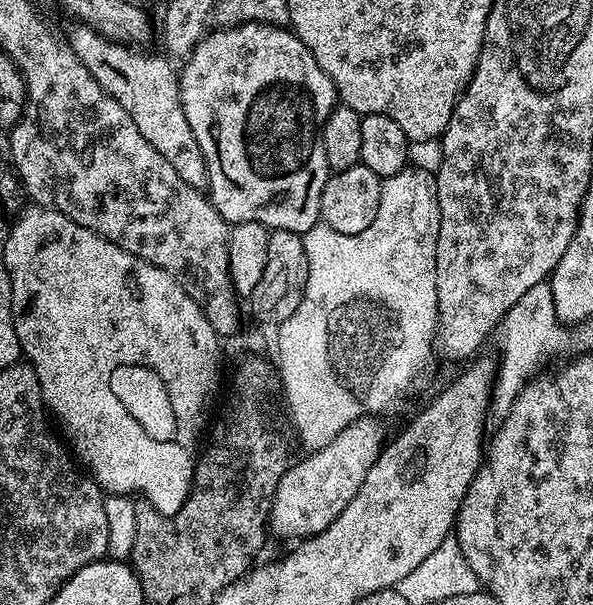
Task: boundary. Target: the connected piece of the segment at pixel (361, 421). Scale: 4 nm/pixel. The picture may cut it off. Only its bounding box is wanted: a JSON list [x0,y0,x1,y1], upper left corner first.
[268,417,387,537]

